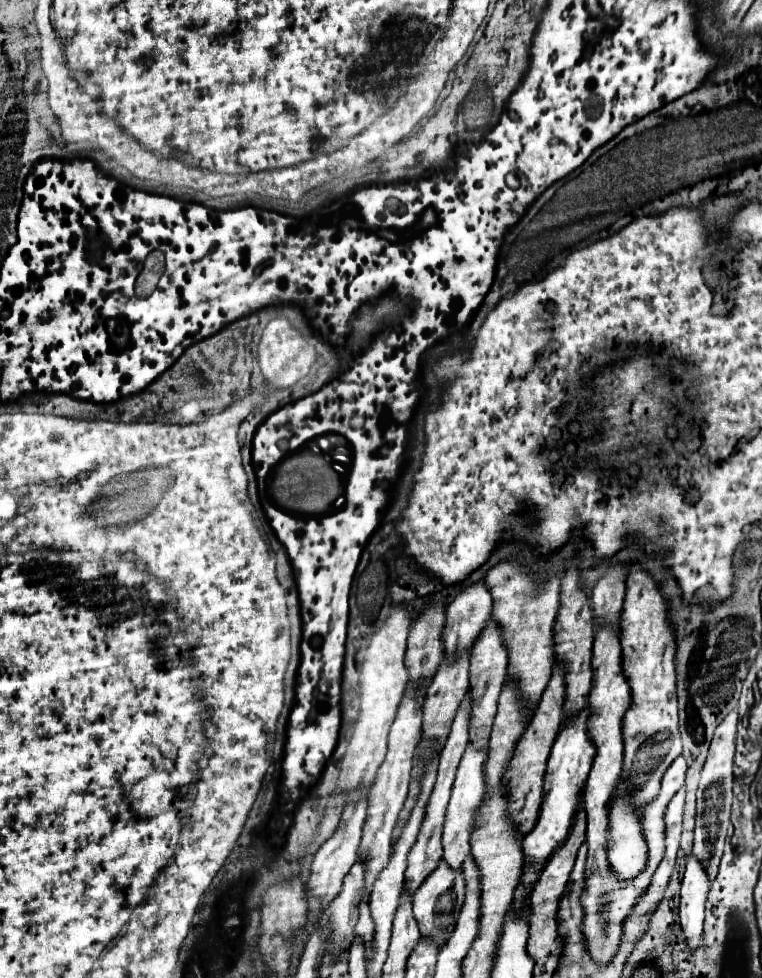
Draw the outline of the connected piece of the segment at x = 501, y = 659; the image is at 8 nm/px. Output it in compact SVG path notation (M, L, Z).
M490 622L486 630L480 634L472 648L470 658L470 742L476 750L484 750L490 740L492 722L496 716L498 696L502 692L502 684L506 682L506 668L508 668L508 652L502 642L502 628Z

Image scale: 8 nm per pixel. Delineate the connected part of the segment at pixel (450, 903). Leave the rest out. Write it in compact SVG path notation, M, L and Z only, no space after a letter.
M440 862L440 866L426 878L426 882L412 896L414 918L420 926L422 938L428 938L428 940L436 942L438 948L442 948L444 942L448 942L448 936L452 936L452 930L456 926L456 918L458 918L458 912L462 908L462 902L464 902L462 870L448 870L448 866L444 866L444 862Z

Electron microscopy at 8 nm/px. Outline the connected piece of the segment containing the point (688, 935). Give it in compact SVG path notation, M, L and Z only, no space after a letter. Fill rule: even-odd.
M688 856L686 872L682 878L680 892L680 926L688 944L688 950L696 950L702 938L702 922L704 922L704 904L710 890L708 878L704 878L704 868L696 858Z

